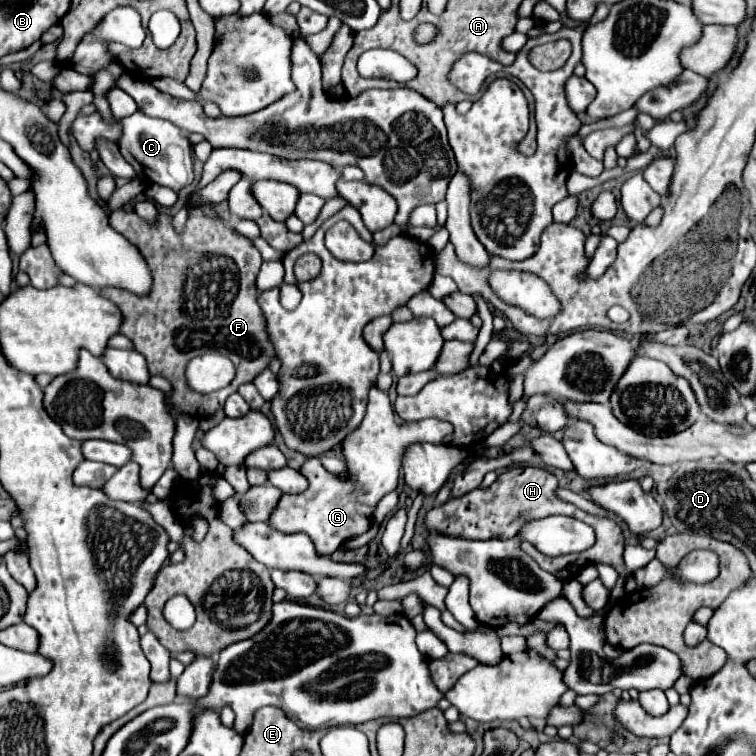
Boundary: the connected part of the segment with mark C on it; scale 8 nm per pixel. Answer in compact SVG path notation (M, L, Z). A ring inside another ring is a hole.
M136 112L130 118L120 120L124 126L124 134L120 138L120 152L124 154L126 162L132 164L136 174L146 184L162 184L176 192L180 192L184 186L188 186L194 178L192 172L192 144L184 136L184 132L170 124L168 120L156 120L142 112Z

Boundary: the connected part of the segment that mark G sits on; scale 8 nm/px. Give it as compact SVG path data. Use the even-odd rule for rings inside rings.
M376 384L370 388L370 400L364 422L342 442L342 452L350 468L350 476L340 480L320 466L318 458L308 458L300 472L308 480L308 488L302 494L282 494L272 510L268 524L282 534L304 532L312 538L316 552L322 556L338 550L348 538L368 530L372 512L382 496L392 492L398 484L398 472L404 452L416 442L428 442L434 446L444 444L444 436L452 432L452 424L444 420L418 420L410 424L396 424L394 412L388 400L388 392Z

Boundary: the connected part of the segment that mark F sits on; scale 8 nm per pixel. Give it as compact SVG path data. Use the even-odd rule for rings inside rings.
M118 208L110 214L110 226L116 232L120 232L128 242L132 242L144 256L148 270L152 274L152 290L146 296L136 296L122 288L98 288L98 294L112 300L122 312L120 334L130 338L134 344L134 350L146 358L150 376L162 376L172 384L172 394L166 396L168 412L172 416L178 416L178 414L196 416L198 414L198 418L206 418L214 410L222 408L228 394L236 392L240 384L252 382L252 378L264 366L268 366L270 358L274 356L272 344L268 342L268 334L264 334L264 316L260 314L260 308L256 306L258 294L256 294L254 280L260 270L262 258L260 258L260 252L252 246L252 242L246 236L234 232L222 220L210 220L198 212L198 214L188 216L184 232L178 234L174 230L172 218L174 218L172 214L158 212L154 222L146 222L136 212L128 212L124 208ZM210 350L218 350L224 356L228 356L236 366L236 376L226 388L216 390L212 394L190 392L184 380L184 366L190 358L200 356Z

